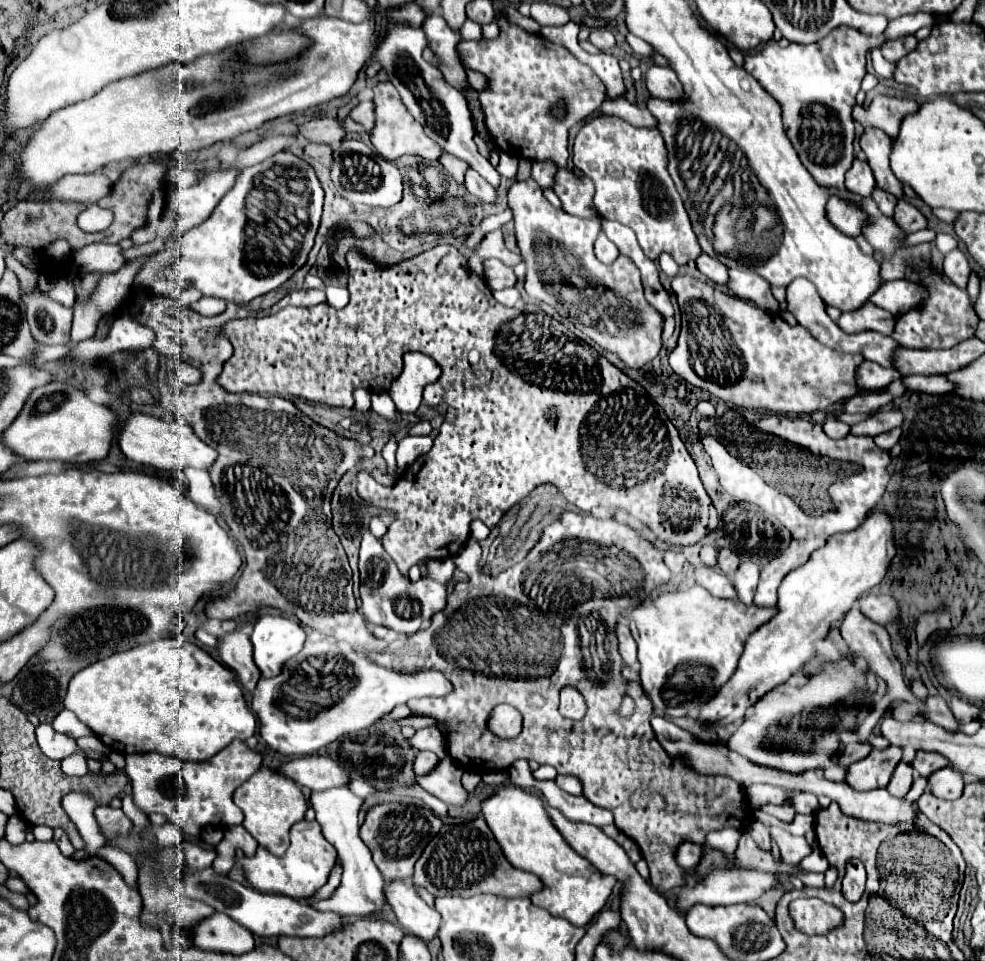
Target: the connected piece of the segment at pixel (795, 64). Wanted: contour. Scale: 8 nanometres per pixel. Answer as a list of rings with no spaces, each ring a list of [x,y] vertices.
[[[931,13],[891,19],[887,29],[877,37],[841,25],[813,45],[791,43],[789,47],[779,47],[777,43],[769,43],[765,49],[745,57],[743,69],[751,73],[781,103],[785,133],[793,143],[801,163],[819,185],[837,189],[845,187],[843,181],[853,161],[855,139],[851,107],[855,105],[855,95],[861,87],[861,79],[865,77],[867,55],[875,47],[881,47],[885,39],[915,33],[925,25],[935,25]]]

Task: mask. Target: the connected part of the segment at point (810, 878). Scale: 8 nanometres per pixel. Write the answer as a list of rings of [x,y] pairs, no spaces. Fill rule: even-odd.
[[[799,871],[799,879],[805,883],[803,885],[809,885],[809,887],[821,887],[823,885],[823,873],[805,873],[805,871]]]

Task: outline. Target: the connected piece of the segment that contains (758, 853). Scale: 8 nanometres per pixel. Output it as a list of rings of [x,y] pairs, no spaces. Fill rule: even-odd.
[[[743,835],[739,839],[739,847],[737,847],[735,855],[737,855],[737,865],[741,865],[741,867],[761,869],[765,873],[777,873],[777,871],[789,873],[789,865],[785,865],[781,861],[775,863],[773,857],[771,857],[771,853],[761,851],[749,835]]]

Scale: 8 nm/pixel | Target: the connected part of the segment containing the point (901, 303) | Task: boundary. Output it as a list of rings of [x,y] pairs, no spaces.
[[[907,279],[887,281],[869,297],[869,301],[873,301],[877,307],[893,315],[905,313],[909,307],[917,305],[921,299],[925,299],[925,289],[919,283],[909,283]]]

